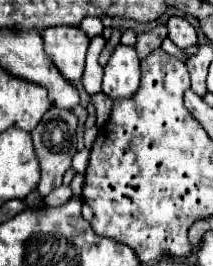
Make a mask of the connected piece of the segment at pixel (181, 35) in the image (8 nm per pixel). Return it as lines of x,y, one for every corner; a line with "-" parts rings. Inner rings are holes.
169,16
167,28
169,28
169,38
173,40
175,46
189,48
197,44
197,32
183,16

